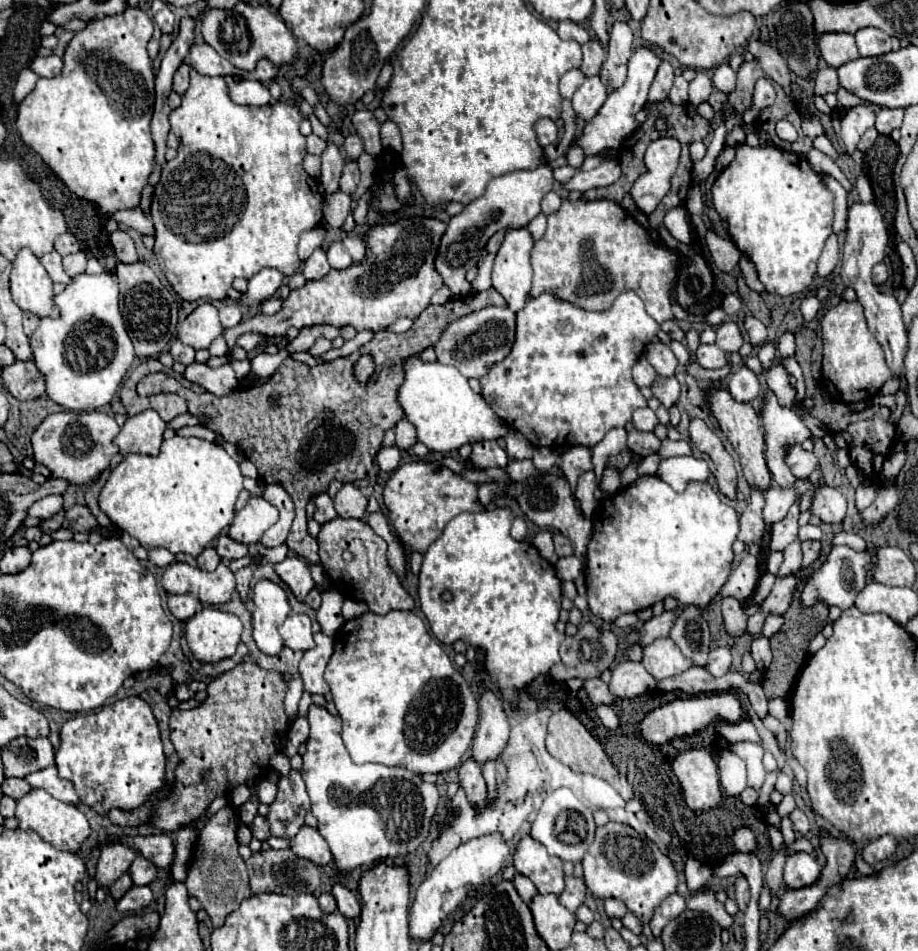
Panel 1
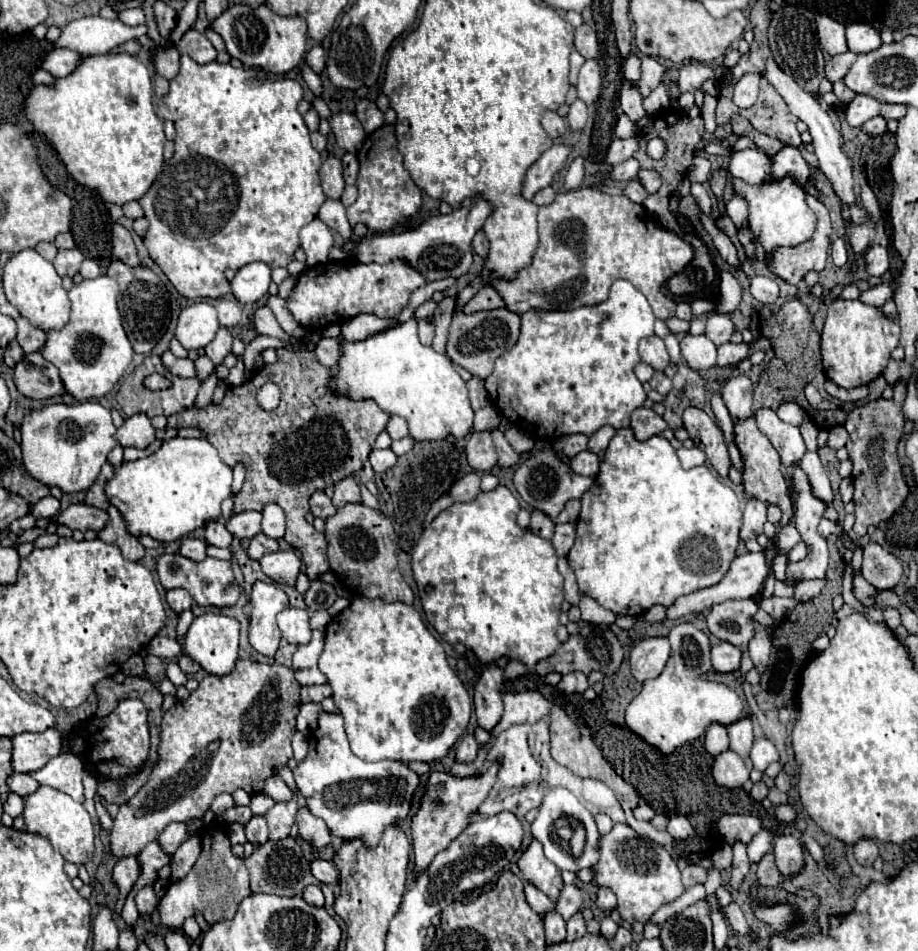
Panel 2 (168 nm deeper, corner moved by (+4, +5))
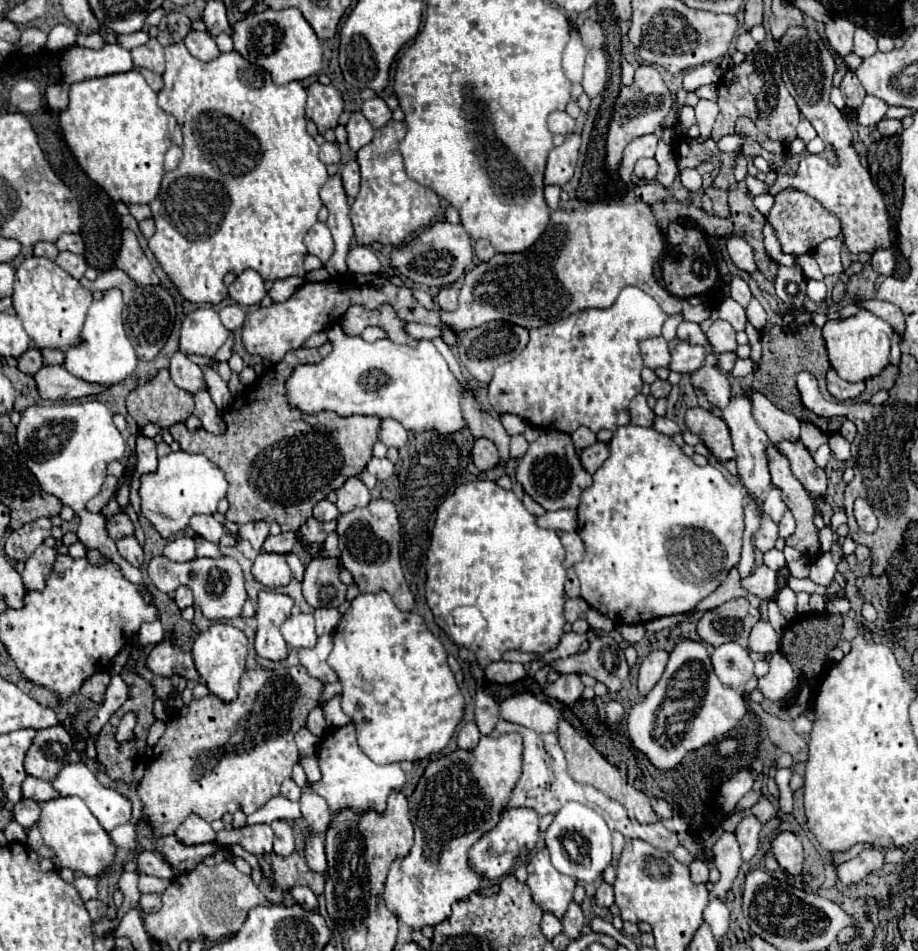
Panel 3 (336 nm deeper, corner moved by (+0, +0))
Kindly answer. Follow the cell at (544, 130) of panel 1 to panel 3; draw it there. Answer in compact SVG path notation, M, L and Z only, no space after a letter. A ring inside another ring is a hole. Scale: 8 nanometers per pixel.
M559 110L551 112L549 114L549 130L553 134L567 136L567 134L571 134L575 130L575 120L567 112L559 112Z

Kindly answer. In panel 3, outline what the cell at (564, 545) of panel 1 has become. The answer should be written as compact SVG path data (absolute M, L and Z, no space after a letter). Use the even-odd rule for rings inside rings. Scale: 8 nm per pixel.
M563 532L561 534L561 542L563 542L565 552L567 552L565 562L563 562L565 568L571 568L571 566L575 566L577 562L583 560L585 546L583 546L583 540L581 540L581 536L577 532Z

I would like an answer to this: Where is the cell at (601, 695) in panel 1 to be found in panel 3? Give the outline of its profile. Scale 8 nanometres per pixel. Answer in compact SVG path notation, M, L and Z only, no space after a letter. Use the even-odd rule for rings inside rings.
M561 674L555 682L547 684L543 690L549 698L555 698L563 704L573 704L581 698L583 694L583 682L577 674Z

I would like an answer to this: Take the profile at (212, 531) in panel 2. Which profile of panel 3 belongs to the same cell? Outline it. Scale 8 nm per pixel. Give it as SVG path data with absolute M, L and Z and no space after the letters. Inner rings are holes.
M193 516L193 520L189 522L189 526L203 536L209 542L219 542L221 536L225 534L225 526L221 522L217 522L213 516Z

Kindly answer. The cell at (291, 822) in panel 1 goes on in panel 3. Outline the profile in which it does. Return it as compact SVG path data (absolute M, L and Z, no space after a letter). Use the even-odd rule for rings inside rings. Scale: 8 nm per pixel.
M275 820L271 824L273 832L275 832L275 842L273 842L273 852L279 856L291 856L295 850L295 842L293 842L293 830L285 820Z

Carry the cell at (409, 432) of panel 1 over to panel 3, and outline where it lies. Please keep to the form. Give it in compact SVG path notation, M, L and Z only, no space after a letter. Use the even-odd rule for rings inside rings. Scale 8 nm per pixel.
M383 418L381 420L381 428L377 432L377 438L379 442L383 442L385 446L395 446L395 448L401 448L407 440L407 430L397 422L397 420L391 420L391 418Z

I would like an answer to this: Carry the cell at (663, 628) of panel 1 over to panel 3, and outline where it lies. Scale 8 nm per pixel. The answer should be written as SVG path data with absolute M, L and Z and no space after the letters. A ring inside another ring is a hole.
M759 566L749 578L743 578L741 582L757 598L771 598L777 592L777 574L767 566Z

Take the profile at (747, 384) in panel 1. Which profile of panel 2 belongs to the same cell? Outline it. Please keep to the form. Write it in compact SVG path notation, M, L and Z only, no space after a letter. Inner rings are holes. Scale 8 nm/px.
M735 375L735 377L727 379L727 383L721 387L721 395L735 421L753 415L753 411L751 411L753 383L747 375Z

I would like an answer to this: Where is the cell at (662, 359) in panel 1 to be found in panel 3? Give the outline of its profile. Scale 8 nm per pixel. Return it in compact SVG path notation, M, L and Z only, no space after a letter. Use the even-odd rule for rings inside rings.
M655 336L655 338L647 338L639 342L641 348L641 356L643 356L643 364L651 370L661 368L661 366L669 366L671 362L671 354L669 354L669 346L667 340L663 336Z

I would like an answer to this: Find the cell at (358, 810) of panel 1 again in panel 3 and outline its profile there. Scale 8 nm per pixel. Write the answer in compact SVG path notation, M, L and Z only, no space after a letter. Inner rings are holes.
M347 724L341 728L335 728L321 740L319 748L319 768L321 768L321 782L309 784L319 796L323 796L331 810L339 812L345 806L349 806L355 812L363 810L385 810L385 802L391 790L403 790L405 786L405 772L399 764L375 764L365 756L357 744L355 726Z

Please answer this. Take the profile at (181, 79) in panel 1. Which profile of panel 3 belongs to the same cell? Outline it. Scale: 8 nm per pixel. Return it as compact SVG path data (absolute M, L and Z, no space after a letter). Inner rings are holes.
M149 38L147 44L137 46L135 50L131 50L133 56L133 64L141 66L141 68L149 68L157 74L165 72L165 58L163 58L163 46L157 42L157 38Z

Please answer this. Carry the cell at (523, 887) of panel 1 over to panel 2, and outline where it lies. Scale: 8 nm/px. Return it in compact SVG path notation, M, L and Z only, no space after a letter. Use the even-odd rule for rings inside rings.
M525 883L525 899L527 899L527 903L531 905L531 909L535 911L535 913L539 913L539 915L545 915L547 911L551 911L555 905L551 903L551 899L545 895L545 893L541 893L533 883Z

